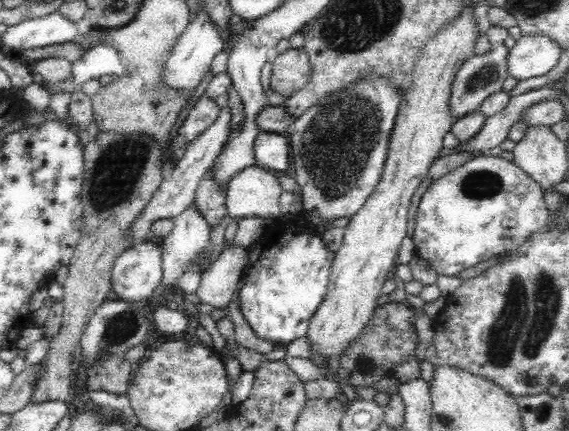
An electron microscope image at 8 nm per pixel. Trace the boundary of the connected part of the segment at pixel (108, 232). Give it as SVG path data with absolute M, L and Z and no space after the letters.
M106 131L90 139L84 147L84 227L82 239L70 261L70 273L64 283L64 317L60 333L50 341L50 351L42 361L42 371L36 381L30 405L38 403L68 403L72 391L72 361L74 347L82 341L84 331L112 291L112 267L120 255L132 249L134 221L148 209L152 195L164 181L164 143L156 141L148 133L116 133Z

